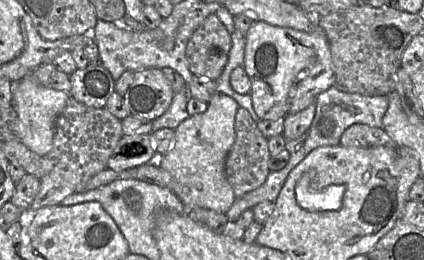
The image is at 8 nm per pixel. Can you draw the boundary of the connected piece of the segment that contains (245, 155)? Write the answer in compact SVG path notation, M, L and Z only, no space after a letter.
M239 106L235 117L235 142L225 162L226 179L233 188L235 199L257 189L266 181L270 172L270 157L268 139L258 129L250 113Z

